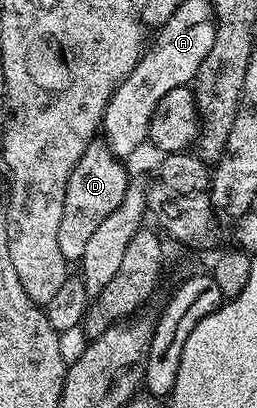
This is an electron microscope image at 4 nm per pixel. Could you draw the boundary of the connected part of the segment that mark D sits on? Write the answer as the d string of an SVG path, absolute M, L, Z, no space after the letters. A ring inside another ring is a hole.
M103 140L92 142L89 148L85 148L81 160L77 160L65 192L65 208L59 233L61 256L65 256L68 263L78 263L85 256L85 247L89 245L93 231L100 226L101 220L105 220L105 216L109 216L109 212L116 210L121 200L125 200L129 175L123 166L126 165Z

